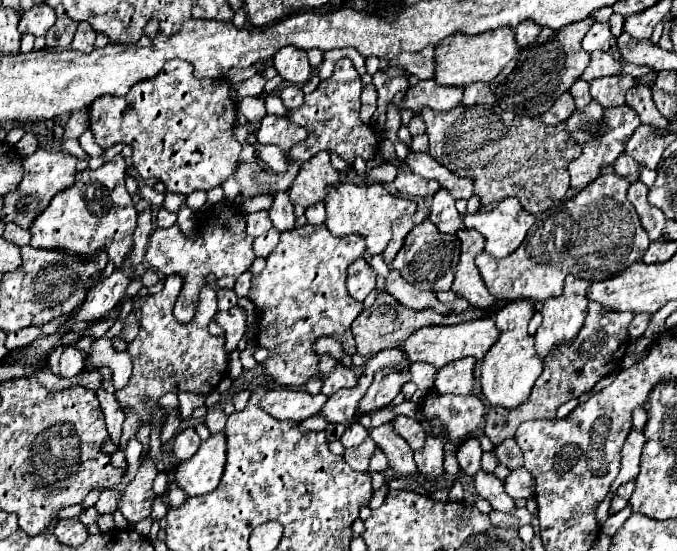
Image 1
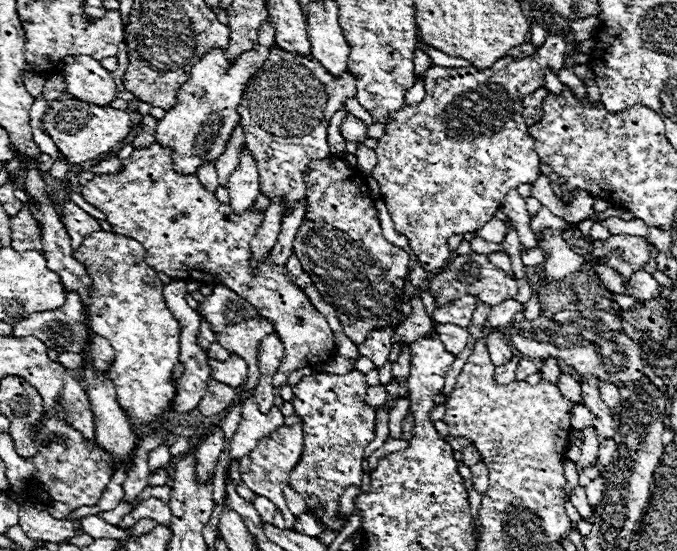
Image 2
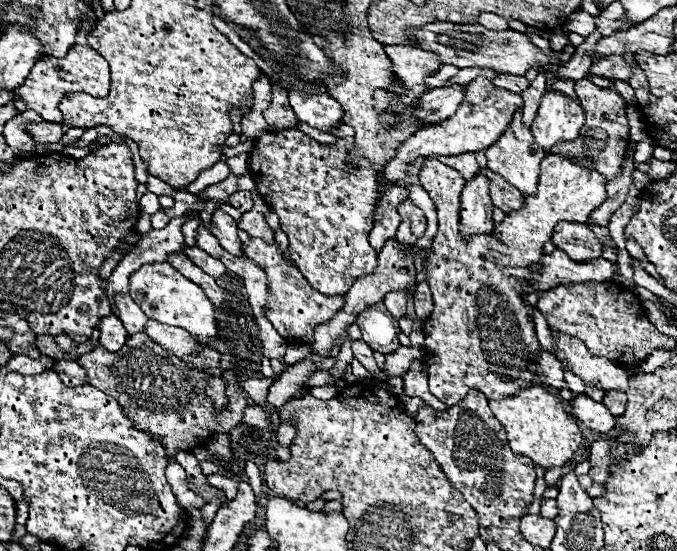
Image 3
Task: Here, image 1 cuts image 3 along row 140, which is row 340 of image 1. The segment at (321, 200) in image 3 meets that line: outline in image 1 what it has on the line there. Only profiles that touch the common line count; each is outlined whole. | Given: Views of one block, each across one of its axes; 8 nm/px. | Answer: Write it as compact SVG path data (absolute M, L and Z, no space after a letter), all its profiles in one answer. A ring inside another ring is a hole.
M306 224L282 232L280 244L266 258L266 268L252 278L248 298L254 302L258 314L256 342L268 350L262 370L278 386L296 388L304 386L310 378L324 380L316 368L320 356L314 352L314 342L320 336L338 340L348 356L357 353L350 324L364 306L348 294L346 272L352 260L360 258L364 250L362 236L334 236L326 224Z

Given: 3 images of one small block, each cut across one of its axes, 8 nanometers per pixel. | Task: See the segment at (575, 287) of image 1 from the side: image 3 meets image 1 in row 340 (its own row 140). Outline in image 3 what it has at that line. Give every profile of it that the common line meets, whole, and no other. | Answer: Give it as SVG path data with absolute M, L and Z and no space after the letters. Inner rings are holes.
M548 90L540 100L536 118L532 122L532 132L536 144L550 150L558 142L576 140L582 124L584 112L580 102L560 90Z

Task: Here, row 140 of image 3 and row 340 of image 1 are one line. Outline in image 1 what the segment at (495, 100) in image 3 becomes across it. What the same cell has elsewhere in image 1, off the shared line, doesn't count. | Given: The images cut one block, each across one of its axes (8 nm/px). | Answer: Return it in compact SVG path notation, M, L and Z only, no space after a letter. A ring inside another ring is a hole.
M478 318L478 320L468 320L468 322L462 322L462 324L454 324L454 326L426 326L426 328L420 328L406 338L406 342L400 346L400 350L412 362L428 362L436 368L442 368L444 364L450 364L450 362L466 358L466 356L472 356L472 358L480 360L484 356L484 352L490 350L490 344L494 344L496 338L498 338L498 328L494 328L494 320L492 318L482 318L482 320Z

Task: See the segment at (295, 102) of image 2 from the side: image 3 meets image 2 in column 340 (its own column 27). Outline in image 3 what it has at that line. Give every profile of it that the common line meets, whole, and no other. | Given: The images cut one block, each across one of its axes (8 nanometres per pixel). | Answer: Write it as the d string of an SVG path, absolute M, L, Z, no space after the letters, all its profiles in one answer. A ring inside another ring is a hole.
M82 22L82 28L80 28L80 32L76 36L76 44L68 50L68 54L64 58L46 56L40 62L36 62L34 68L30 70L30 74L26 76L24 84L14 90L14 100L22 100L30 110L36 110L42 116L42 120L46 120L46 122L62 122L62 112L58 110L58 102L60 102L60 98L64 94L68 94L68 92L86 92L86 94L92 94L92 96L106 96L106 92L110 88L110 70L108 70L106 60L86 44L86 34L92 28L94 28L94 24Z

